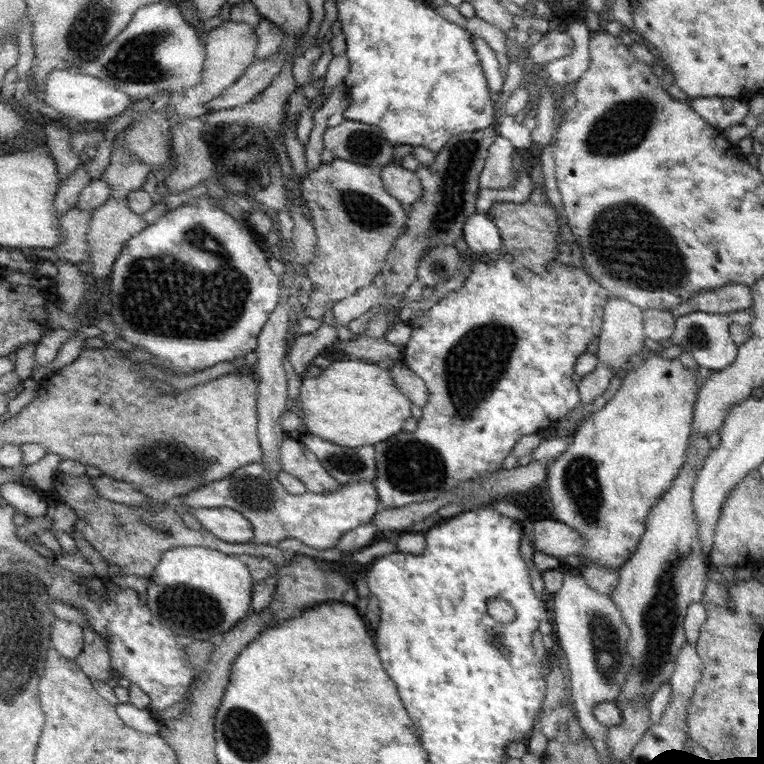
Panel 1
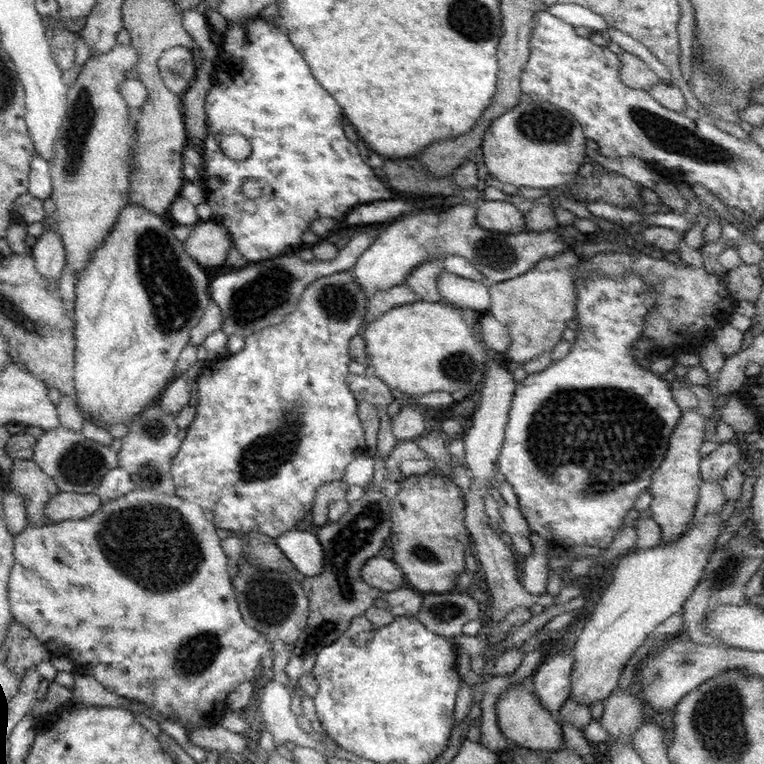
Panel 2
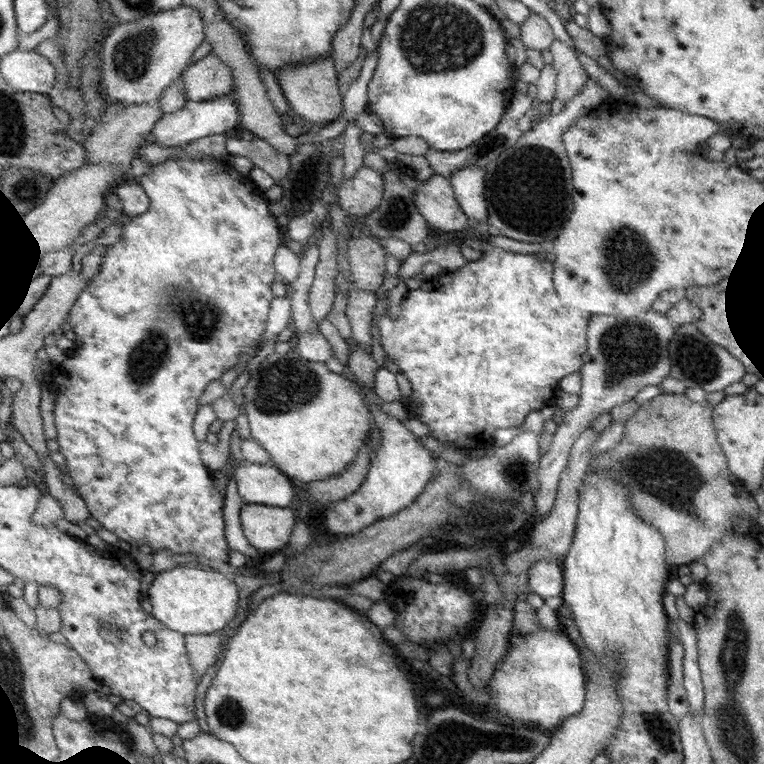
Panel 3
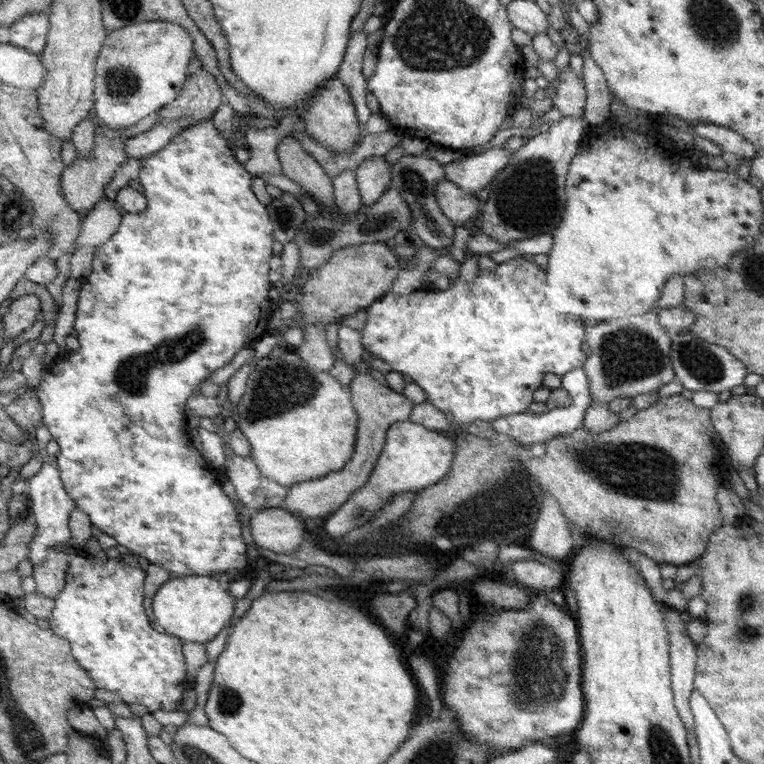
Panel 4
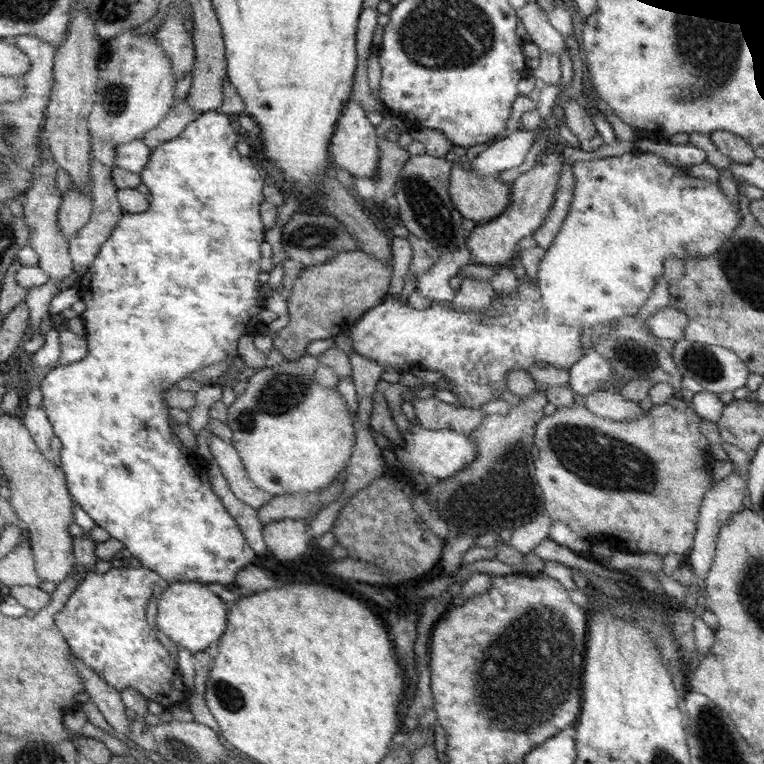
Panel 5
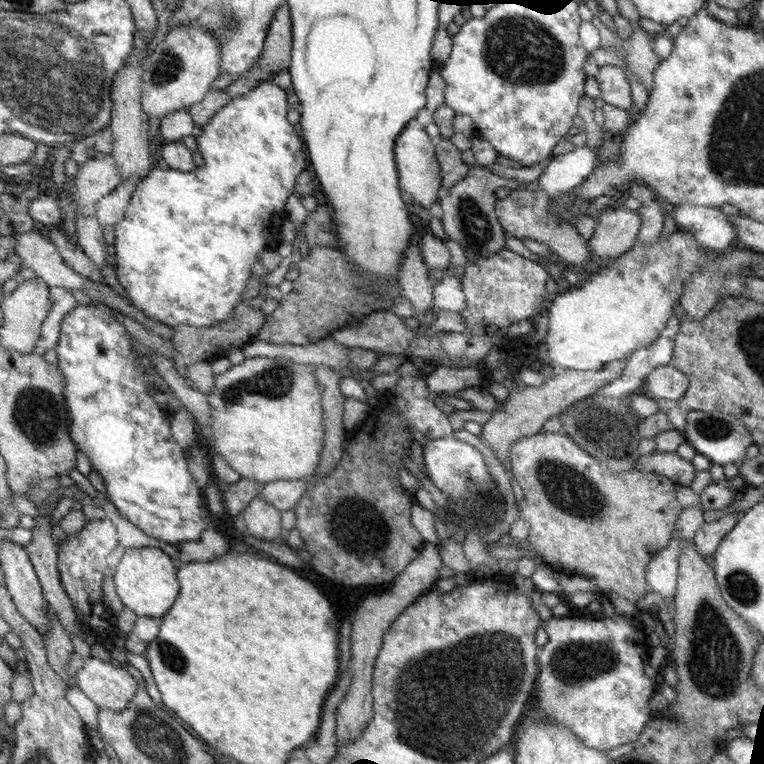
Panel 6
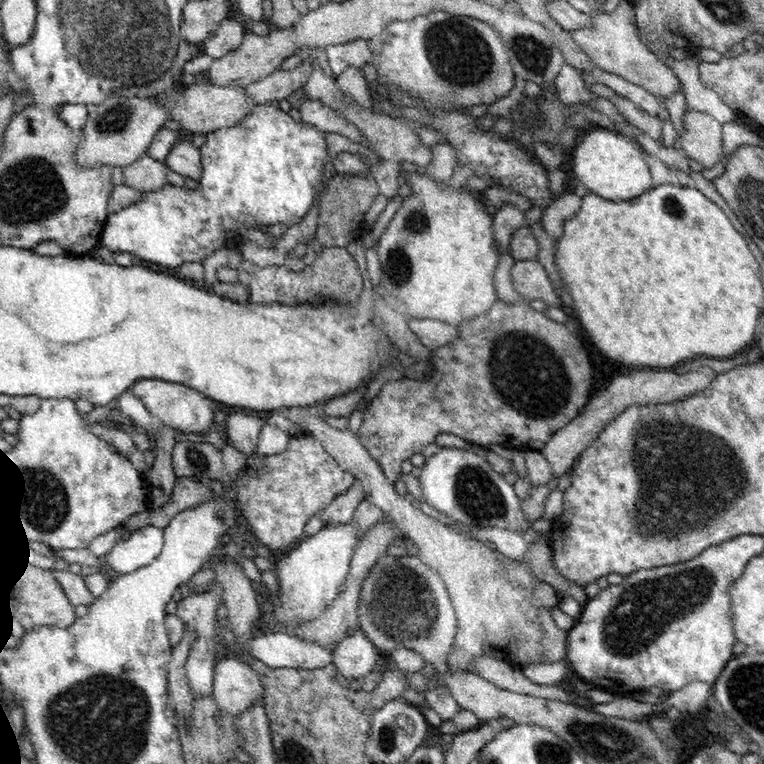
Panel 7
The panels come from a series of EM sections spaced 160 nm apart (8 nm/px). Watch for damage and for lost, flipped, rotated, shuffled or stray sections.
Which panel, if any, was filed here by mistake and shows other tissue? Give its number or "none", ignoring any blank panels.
none

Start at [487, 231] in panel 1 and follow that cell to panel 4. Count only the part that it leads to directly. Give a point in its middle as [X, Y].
[470, 175]

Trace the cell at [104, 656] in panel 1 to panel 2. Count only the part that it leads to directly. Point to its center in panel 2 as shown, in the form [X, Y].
[634, 72]

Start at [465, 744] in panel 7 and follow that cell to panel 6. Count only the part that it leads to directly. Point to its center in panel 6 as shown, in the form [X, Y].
[706, 538]

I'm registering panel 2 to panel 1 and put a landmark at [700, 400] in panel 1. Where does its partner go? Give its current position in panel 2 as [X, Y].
[65, 410]

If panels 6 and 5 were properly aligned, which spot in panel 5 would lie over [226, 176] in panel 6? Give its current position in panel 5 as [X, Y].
[188, 211]

